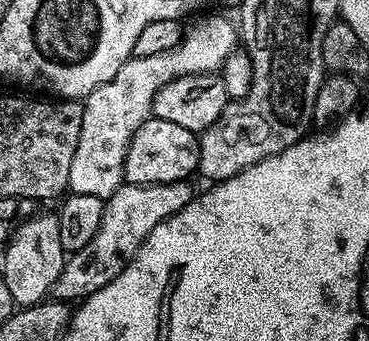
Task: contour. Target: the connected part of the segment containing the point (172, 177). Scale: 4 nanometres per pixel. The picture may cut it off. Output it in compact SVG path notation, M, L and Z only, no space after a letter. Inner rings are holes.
M149 116L148 120L142 123L142 127L134 131L128 144L124 160L124 181L129 185L188 181L191 173L195 174L198 170L199 154L200 142L197 134L186 131L186 127L178 127L178 123Z

